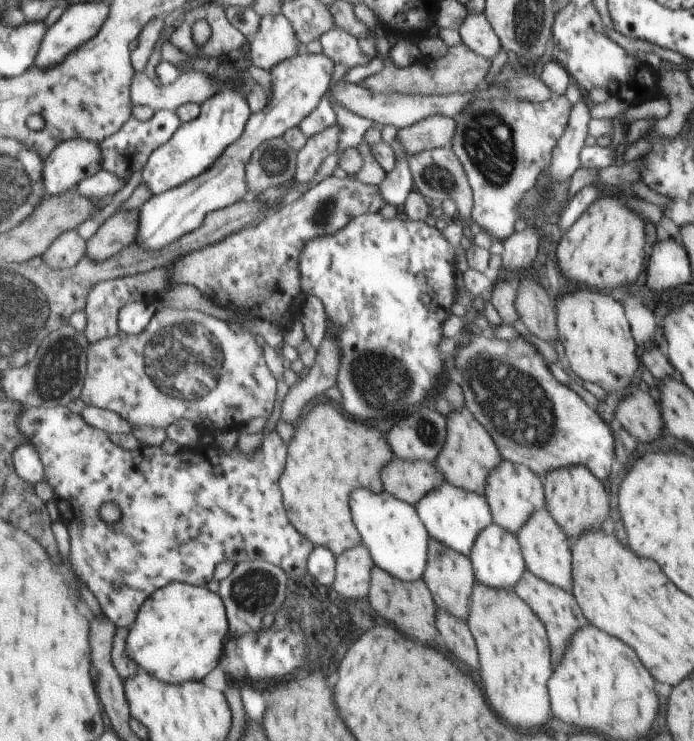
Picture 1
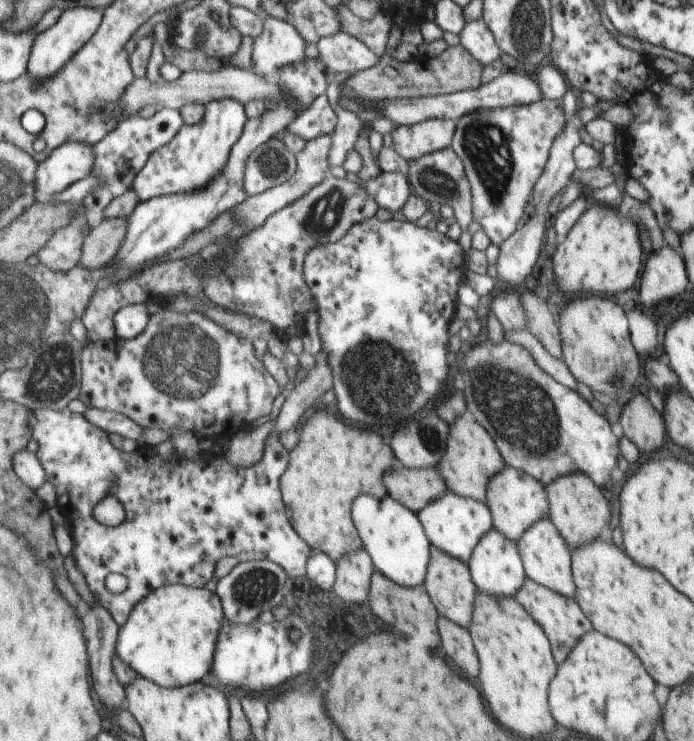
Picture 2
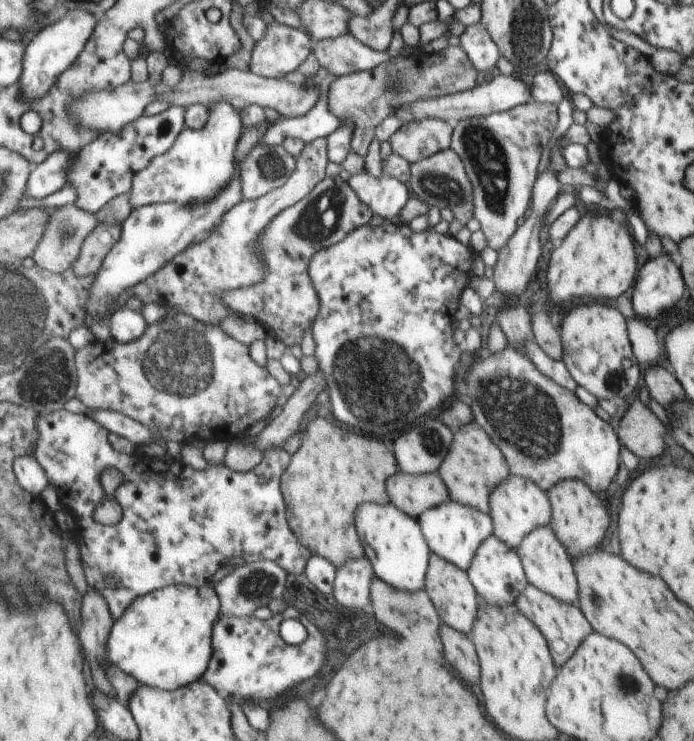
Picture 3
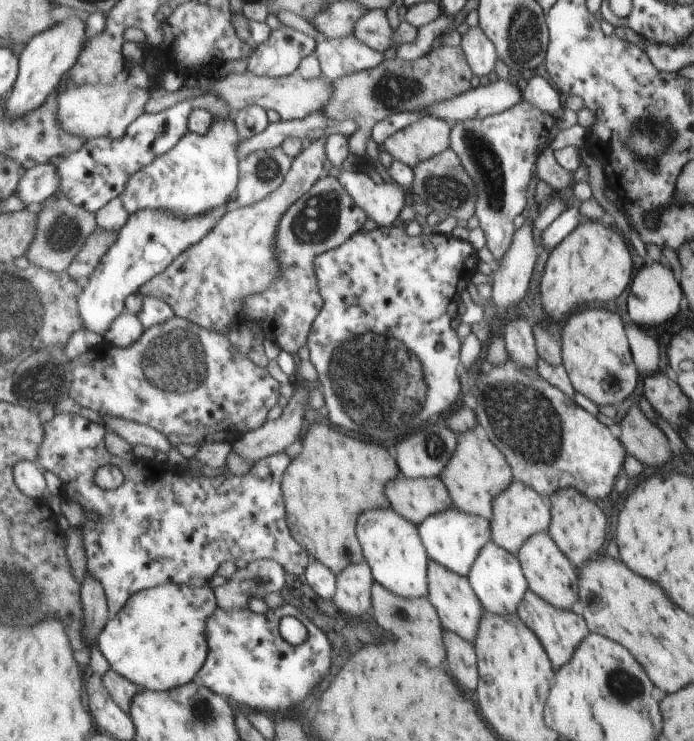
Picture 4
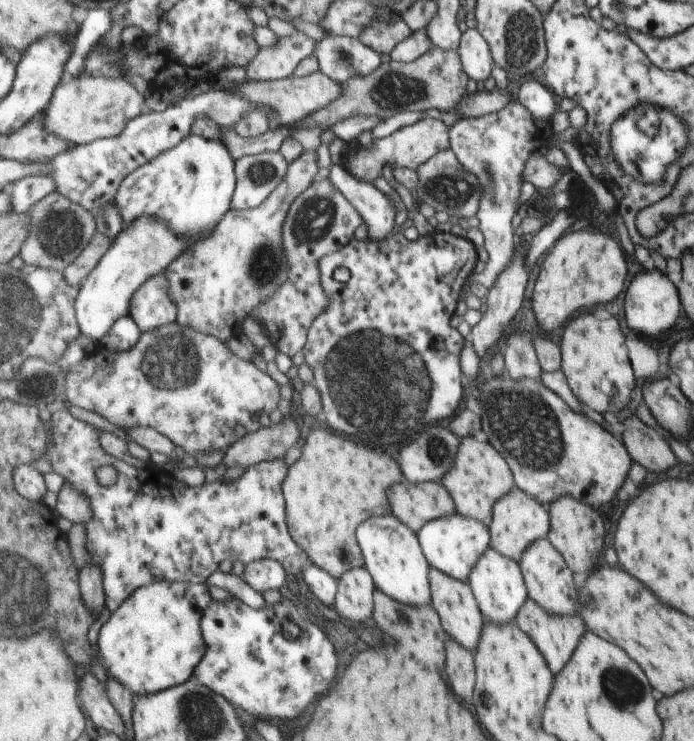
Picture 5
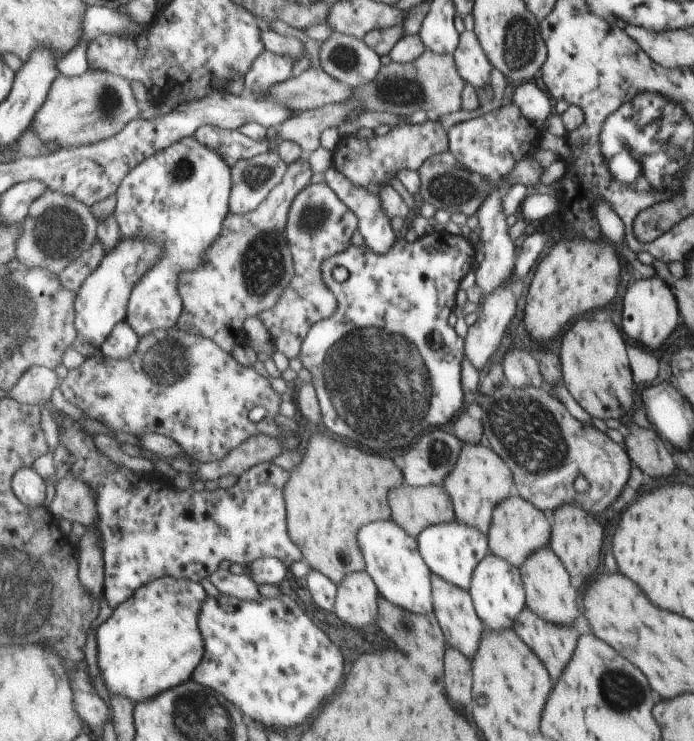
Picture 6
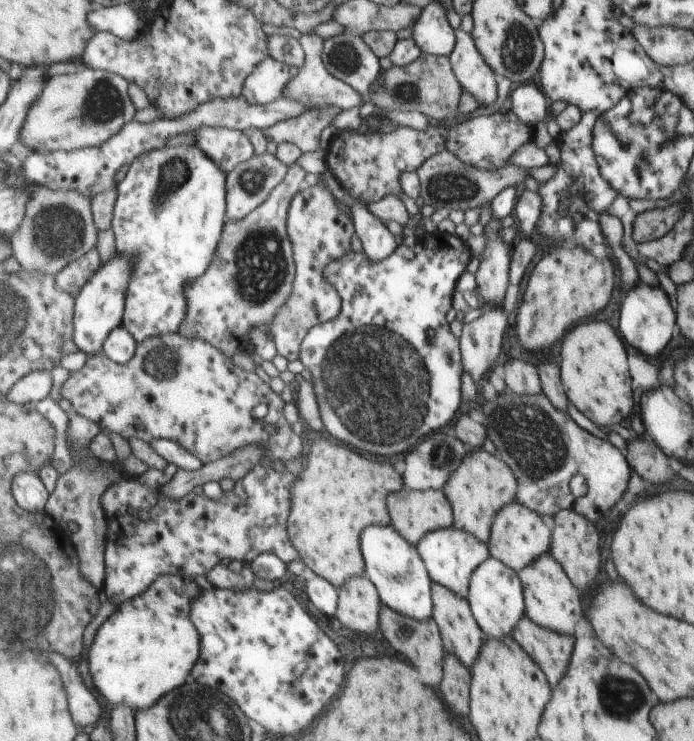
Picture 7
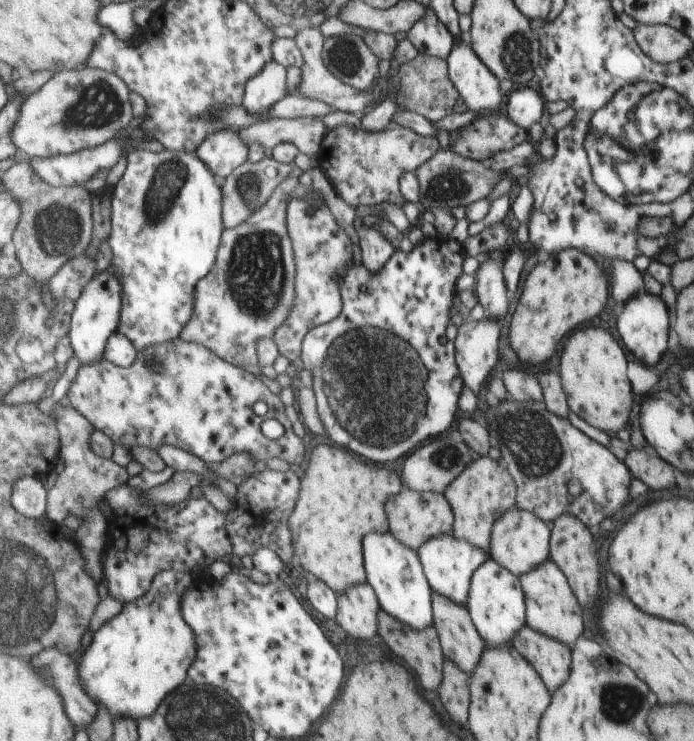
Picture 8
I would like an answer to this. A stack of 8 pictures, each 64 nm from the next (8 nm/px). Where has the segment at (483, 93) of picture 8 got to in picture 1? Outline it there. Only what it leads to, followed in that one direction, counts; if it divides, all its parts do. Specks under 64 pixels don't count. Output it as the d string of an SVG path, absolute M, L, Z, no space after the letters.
M482 13L467 15L458 32L461 43L485 60L492 60L501 48L497 36Z

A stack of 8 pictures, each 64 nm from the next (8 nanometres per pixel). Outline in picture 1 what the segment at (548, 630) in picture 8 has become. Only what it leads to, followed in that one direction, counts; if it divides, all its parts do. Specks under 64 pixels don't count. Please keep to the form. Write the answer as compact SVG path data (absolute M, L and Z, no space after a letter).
M535 510L529 514L529 519L524 526L515 534L519 545L519 552L523 558L525 567L537 576L539 580L557 586L565 592L571 593L571 577L569 572L569 546L567 546L567 535L557 526L557 522L547 510Z

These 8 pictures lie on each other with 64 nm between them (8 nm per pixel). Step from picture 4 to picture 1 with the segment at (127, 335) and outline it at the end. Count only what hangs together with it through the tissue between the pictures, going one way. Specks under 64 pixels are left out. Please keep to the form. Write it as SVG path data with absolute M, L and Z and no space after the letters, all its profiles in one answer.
M149 300L126 304L119 313L120 330L131 336L141 334L149 326L159 307L155 301Z

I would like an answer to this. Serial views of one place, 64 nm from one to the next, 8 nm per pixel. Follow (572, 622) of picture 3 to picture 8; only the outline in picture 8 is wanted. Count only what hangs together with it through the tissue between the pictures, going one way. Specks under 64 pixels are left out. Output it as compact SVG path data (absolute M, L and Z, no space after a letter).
M526 623L517 630L511 645L527 664L531 664L549 692L557 690L565 682L570 666L570 647L567 644L531 630Z

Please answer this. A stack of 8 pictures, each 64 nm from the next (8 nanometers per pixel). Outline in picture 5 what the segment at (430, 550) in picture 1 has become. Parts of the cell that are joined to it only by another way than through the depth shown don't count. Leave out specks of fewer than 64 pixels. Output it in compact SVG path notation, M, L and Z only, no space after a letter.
M429 565L428 581L430 590L430 605L433 610L440 615L441 626L444 627L445 634L449 634L451 640L459 642L465 650L473 651L477 644L480 630L483 626L484 616L476 604L476 598L472 594L472 589L467 582L459 582L451 578L449 574L433 568Z

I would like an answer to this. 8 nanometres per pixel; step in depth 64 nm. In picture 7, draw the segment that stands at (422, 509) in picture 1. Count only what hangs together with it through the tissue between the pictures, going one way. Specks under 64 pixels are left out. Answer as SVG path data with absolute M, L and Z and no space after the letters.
M454 524L426 533L420 539L420 542L417 542L416 550L425 570L427 570L430 582L445 586L447 590L451 590L453 594L457 594L461 598L466 598L467 596L469 579L473 570L485 558L490 556L485 543L479 542L475 536L471 536L471 534L463 532L463 530L457 530Z

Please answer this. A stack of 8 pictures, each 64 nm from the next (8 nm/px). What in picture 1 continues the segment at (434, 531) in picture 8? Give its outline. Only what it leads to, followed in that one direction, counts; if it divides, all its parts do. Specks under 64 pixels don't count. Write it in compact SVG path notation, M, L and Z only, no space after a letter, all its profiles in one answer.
M389 460L380 470L384 492L411 506L421 501L425 494L444 482L443 475L427 460Z

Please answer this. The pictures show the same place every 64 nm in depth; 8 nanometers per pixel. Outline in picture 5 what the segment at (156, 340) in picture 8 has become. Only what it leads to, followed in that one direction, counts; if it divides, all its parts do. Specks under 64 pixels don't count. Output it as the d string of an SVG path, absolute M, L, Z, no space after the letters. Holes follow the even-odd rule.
M193 133L184 138L175 148L160 154L155 160L129 174L121 184L115 200L127 225L133 224L141 216L153 216L157 220L163 220L165 226L171 232L175 232L175 236L183 238L187 249L193 249L197 246L197 242L215 232L219 222L231 209L233 196L237 190L236 164L237 160L219 138L209 140ZM165 273L149 278L133 296L130 314L142 332L157 329L178 320L177 304L169 296Z

